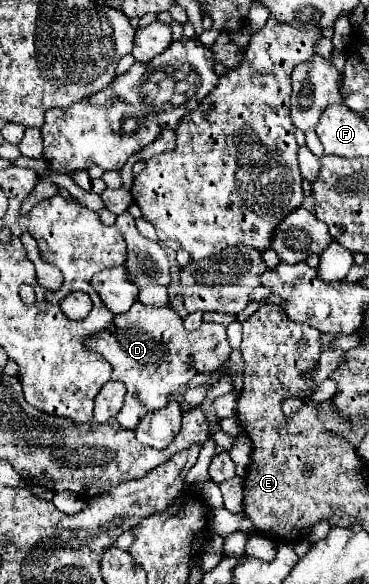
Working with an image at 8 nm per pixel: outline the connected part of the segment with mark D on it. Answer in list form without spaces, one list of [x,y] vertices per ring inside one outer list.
[[[136,300],[126,314],[114,316],[112,326],[114,335],[108,330],[100,334],[100,338],[90,338],[84,344],[88,350],[96,350],[96,354],[102,354],[102,358],[112,364],[112,380],[126,384],[126,402],[116,418],[124,428],[130,430],[136,428],[148,412],[168,406],[172,400],[170,396],[180,400],[194,374],[214,372],[230,358],[232,352],[226,326],[202,324],[202,328],[194,332],[186,332],[178,312],[170,306],[154,308]]]

